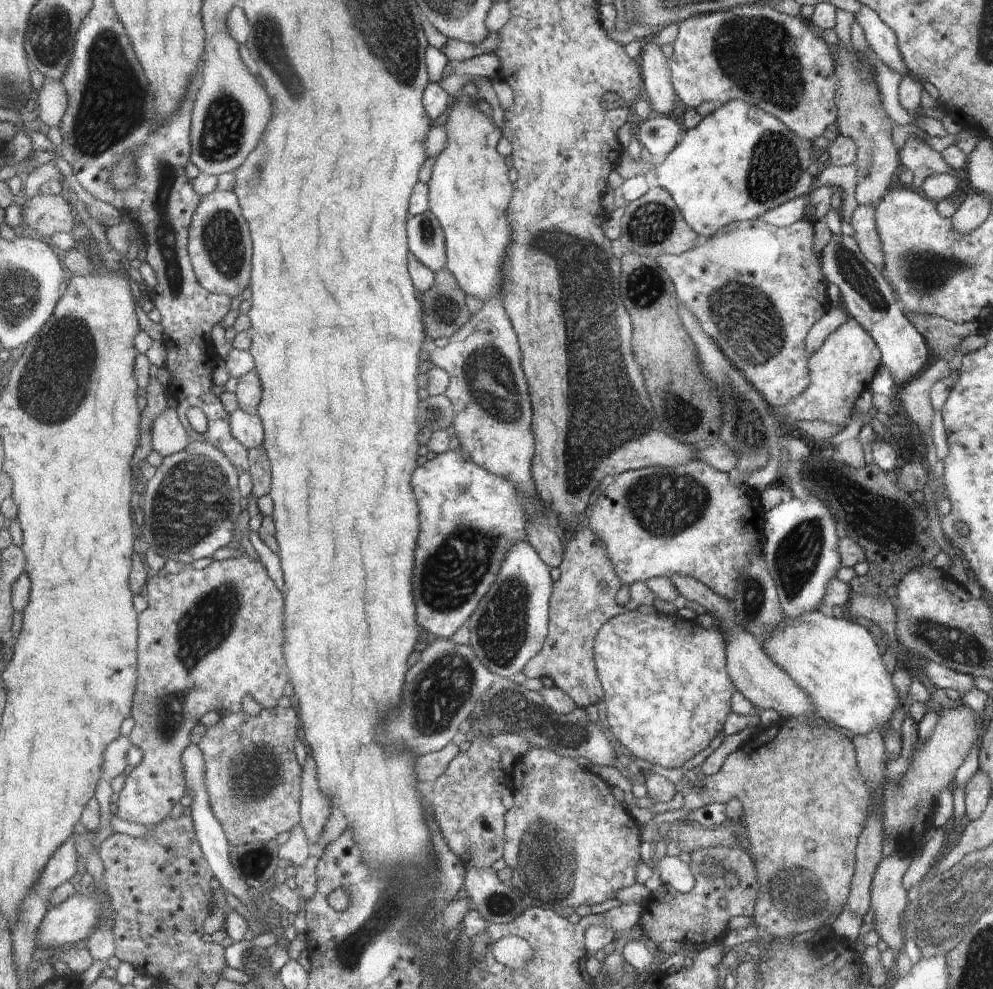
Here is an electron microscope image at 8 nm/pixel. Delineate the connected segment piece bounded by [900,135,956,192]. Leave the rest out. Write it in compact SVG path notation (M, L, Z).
M910 135L903 144L903 149L900 150L900 168L912 172L912 188L919 192L922 190L922 182L928 176L945 174L949 171L956 175L956 170L950 170L942 160L942 156L926 142L922 142L920 137L916 138L916 135Z

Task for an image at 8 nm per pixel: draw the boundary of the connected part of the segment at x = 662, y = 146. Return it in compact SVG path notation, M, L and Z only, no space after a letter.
M655 114L637 123L635 132L643 147L659 160L679 144L684 129L681 121L674 117Z

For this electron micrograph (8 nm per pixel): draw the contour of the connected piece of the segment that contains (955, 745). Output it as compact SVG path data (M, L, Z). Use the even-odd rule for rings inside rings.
M960 705L958 708L942 707L937 712L938 720L932 732L924 740L913 744L910 764L903 774L902 784L892 786L891 782L886 781L882 792L882 822L886 828L884 832L886 836L894 836L899 845L896 853L910 857L910 862L921 852L925 833L933 825L940 790L953 782L954 772L962 766L976 738L973 710L967 705Z

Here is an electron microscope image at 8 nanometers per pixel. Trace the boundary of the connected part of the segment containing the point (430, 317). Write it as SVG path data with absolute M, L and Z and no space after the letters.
M444 268L434 276L434 284L421 294L423 320L431 342L443 336L451 338L472 315L464 301L465 292L452 272Z

